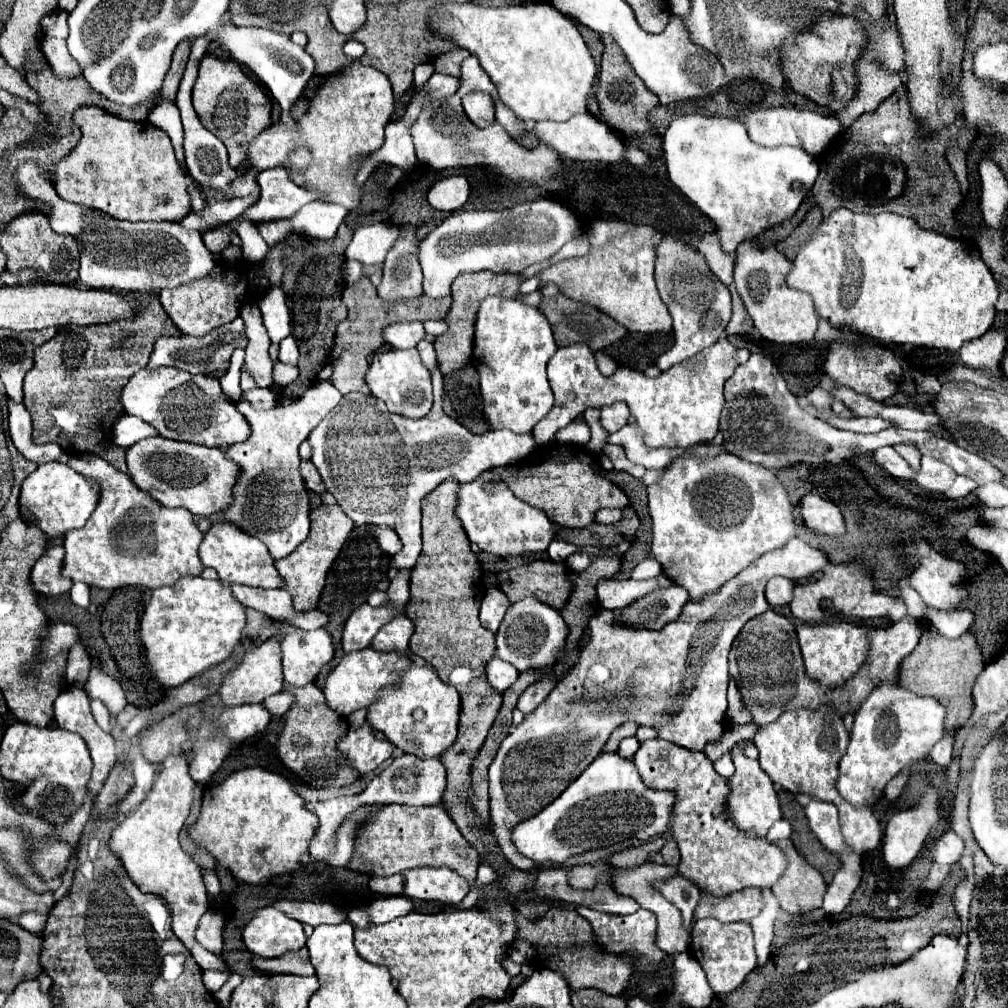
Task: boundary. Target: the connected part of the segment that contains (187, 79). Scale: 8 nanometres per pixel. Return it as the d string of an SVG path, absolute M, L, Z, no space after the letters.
M197 38L193 40L191 44L191 54L189 54L189 60L187 60L187 68L183 72L183 78L181 78L181 84L179 84L179 96L175 100L177 108L181 110L181 120L183 120L183 130L185 130L185 160L187 160L187 170L191 174L191 178L203 188L203 194L207 200L227 200L227 192L231 190L231 182L235 178L239 178L241 172L233 170L229 164L227 164L227 150L223 146L223 142L211 134L207 128L201 126L195 110L193 110L193 104L191 104L191 88L197 80L197 70L199 70L199 62L201 58L205 56L205 50L209 46L209 40L207 38Z

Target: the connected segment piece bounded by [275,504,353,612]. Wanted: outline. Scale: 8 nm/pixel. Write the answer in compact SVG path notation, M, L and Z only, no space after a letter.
M321 504L319 508L311 510L309 518L311 518L311 532L309 532L307 540L303 540L301 546L295 548L289 556L275 562L275 566L279 568L279 574L283 576L283 582L285 582L283 586L285 586L285 590L289 590L289 594L293 598L293 608L299 612L313 610L317 606L317 600L325 586L327 572L329 572L333 560L337 558L337 554L341 552L343 544L347 542L349 534L353 532L353 522L345 516L341 506L337 506L337 504L335 506Z

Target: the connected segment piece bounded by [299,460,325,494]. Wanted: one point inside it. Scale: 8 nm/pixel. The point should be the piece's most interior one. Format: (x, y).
(308, 471)

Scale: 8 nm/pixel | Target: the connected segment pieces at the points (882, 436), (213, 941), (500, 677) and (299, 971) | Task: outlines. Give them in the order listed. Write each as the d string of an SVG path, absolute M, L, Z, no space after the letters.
M751 354L745 364L741 364L735 374L725 382L725 406L721 412L719 432L723 434L723 448L757 466L765 466L769 470L781 470L791 464L821 464L833 462L839 464L851 458L857 452L873 452L881 446L895 444L913 444L921 454L933 456L949 464L957 474L963 474L977 484L985 482L1001 482L1001 472L987 460L977 454L971 454L951 440L935 434L935 432L917 432L903 428L889 428L877 434L853 434L845 430L837 430L827 422L807 414L799 404L797 396L789 390L785 378L779 374L775 364L763 354Z
M207 912L201 922L199 922L199 928L197 928L197 940L211 952L215 954L221 954L223 952L223 916L217 914L217 912Z
M497 654L487 662L487 680L497 692L505 692L515 680L519 672L513 668L513 664L507 664Z
M299 948L293 952L285 952L279 958L261 958L251 956L251 962L257 970L269 974L297 974L297 976L315 976L315 968L309 962L307 948Z

